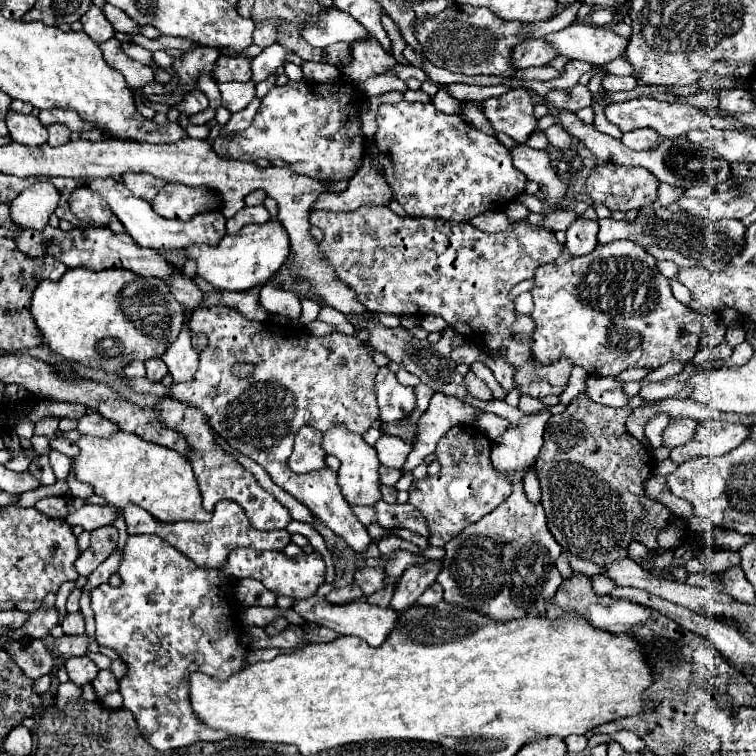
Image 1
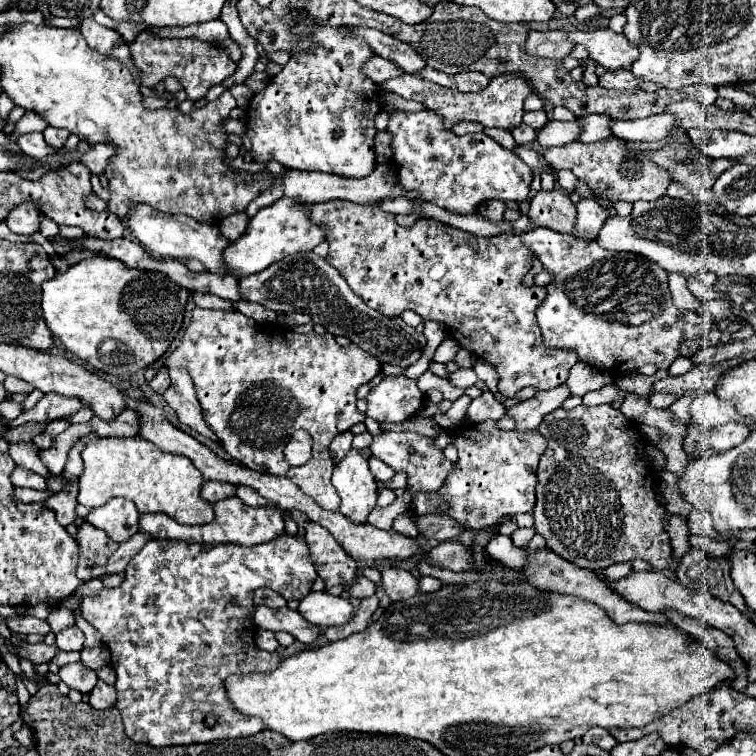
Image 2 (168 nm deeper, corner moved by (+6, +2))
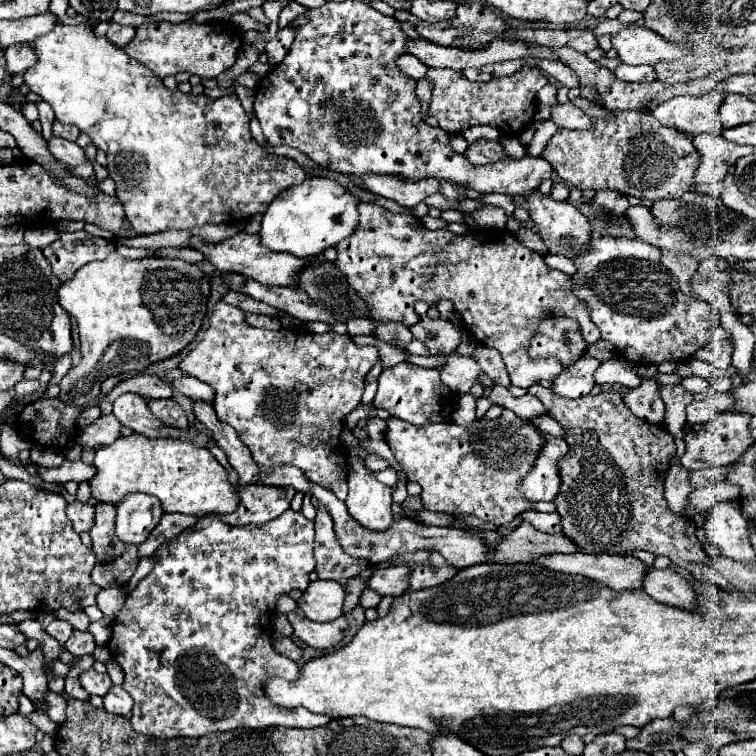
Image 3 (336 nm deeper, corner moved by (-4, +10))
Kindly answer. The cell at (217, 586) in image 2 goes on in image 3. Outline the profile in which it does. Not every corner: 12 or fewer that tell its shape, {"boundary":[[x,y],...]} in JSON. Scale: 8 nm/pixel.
{"boundary":[[313,522],[167,540],[107,644],[153,738],[317,728],[275,708],[277,596]]}

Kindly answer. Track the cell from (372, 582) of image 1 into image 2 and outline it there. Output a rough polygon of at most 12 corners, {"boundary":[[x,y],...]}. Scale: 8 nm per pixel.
{"boundary":[[401,568],[383,570],[387,596],[393,602],[419,592],[417,578]]}

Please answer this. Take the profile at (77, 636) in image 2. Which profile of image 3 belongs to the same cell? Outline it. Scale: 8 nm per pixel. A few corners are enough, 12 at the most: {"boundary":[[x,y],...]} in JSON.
{"boundary":[[75,630],[65,642],[73,656],[93,654],[95,638],[87,630]]}

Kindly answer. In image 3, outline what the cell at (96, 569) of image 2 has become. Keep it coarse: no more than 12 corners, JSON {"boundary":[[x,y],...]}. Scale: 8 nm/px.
{"boundary":[[97,504],[93,582],[123,586],[137,548],[117,540],[115,506]]}

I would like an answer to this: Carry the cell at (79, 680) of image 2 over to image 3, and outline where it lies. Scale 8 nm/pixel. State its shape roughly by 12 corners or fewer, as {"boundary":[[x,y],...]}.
{"boundary":[[83,670],[79,680],[89,694],[105,696],[109,674]]}

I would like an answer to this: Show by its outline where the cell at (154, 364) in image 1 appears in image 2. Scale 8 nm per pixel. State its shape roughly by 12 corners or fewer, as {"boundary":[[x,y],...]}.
{"boundary":[[157,370],[157,376],[149,382],[157,394],[171,386],[167,370]]}

